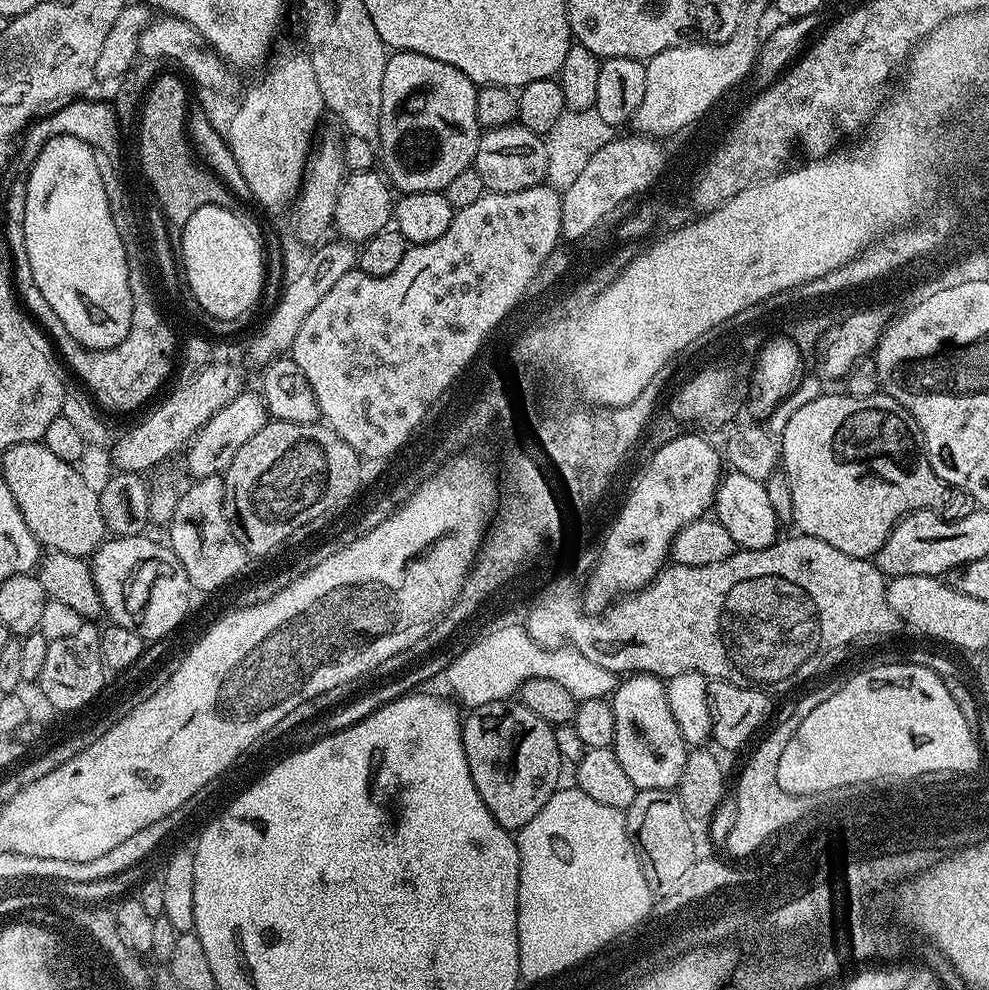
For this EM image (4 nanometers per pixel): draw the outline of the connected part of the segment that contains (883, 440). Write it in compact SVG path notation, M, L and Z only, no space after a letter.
M821 394L814 398L814 402L806 402L802 410L798 410L790 417L790 422L786 422L786 430L778 438L778 456L782 461L782 471L788 477L790 486L790 498L794 502L794 518L792 524L795 525L803 535L813 536L822 542L830 542L834 550L842 550L842 554L851 556L863 556L865 558L875 557L876 551L883 546L890 530L896 525L896 521L907 516L910 512L917 512L923 508L933 510L943 509L943 504L947 502L950 489L934 474L934 470L928 461L928 455L924 453L924 445L918 435L916 420L903 408L894 398L886 394L839 394L840 396L828 396Z

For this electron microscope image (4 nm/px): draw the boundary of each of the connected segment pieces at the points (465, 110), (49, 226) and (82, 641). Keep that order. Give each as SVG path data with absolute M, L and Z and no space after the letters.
M393 51L386 62L385 74L382 79L382 108L380 118L380 145L378 147L378 156L384 160L383 171L386 173L387 179L390 181L393 189L399 190L401 193L409 192L443 192L446 186L450 186L450 182L458 174L462 174L462 170L473 167L478 154L478 146L480 145L480 137L482 129L478 122L478 106L476 105L477 85L472 83L470 78L466 78L466 74L462 74L462 70L458 70L454 66L450 66L446 62L438 62L438 58L426 58L426 54L418 54L417 52L401 52Z
M56 136L46 142L38 154L38 158L32 161L32 168L28 171L28 185L26 186L26 214L24 215L24 229L26 230L26 255L30 257L30 270L38 290L54 306L54 314L66 326L66 330L82 345L83 348L97 348L106 350L116 348L118 342L128 337L130 322L132 321L132 291L130 290L130 278L128 277L128 251L124 248L124 240L120 237L118 226L112 217L110 202L106 198L104 189L105 173L100 170L100 161L94 149L84 141L76 137Z
M81 623L80 628L74 630L74 634L69 634L67 638L58 638L57 640L48 641L46 662L42 665L42 670L40 671L38 687L44 691L43 699L66 709L69 714L76 714L79 708L86 707L104 688L106 669L104 659L100 653L100 628L92 624L95 623Z

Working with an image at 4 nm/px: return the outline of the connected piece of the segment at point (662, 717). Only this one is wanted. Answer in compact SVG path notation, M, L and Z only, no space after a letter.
M632 674L621 679L616 685L615 692L610 697L614 710L614 738L612 748L618 762L622 762L622 770L630 777L630 782L638 790L645 788L675 789L682 777L682 770L688 761L689 745L685 744L678 724L674 722L674 714L670 714L670 702L666 702L665 681L659 676L647 674Z

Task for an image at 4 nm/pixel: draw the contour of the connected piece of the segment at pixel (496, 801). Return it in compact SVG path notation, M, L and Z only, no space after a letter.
M512 698L473 708L467 715L462 720L464 753L482 802L503 828L524 828L562 784L562 761L553 725L530 714L524 704Z

